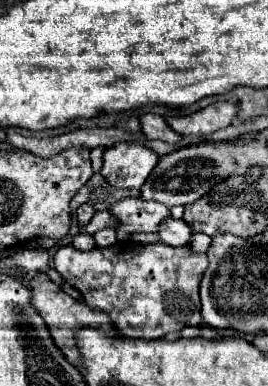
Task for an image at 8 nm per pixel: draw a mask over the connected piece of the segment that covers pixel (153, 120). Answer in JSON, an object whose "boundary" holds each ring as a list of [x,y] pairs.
{"boundary":[[[144,114],[140,118],[142,122],[142,132],[146,134],[148,140],[162,140],[162,142],[168,142],[168,144],[180,144],[182,142],[182,136],[178,132],[174,132],[166,120],[158,114]]]}

